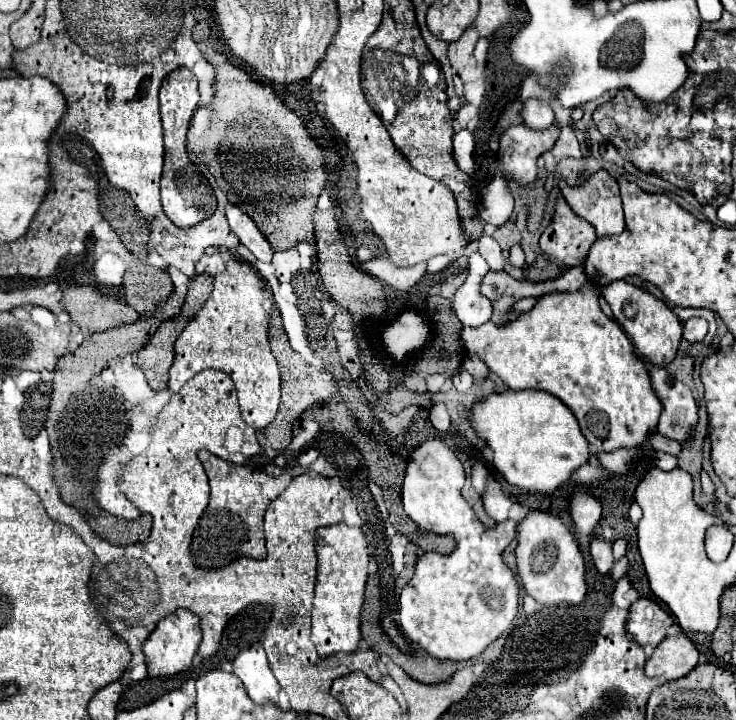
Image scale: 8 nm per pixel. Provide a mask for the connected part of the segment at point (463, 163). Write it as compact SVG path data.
M461 129L453 137L453 155L461 171L467 175L473 175L473 149L475 149L475 139L469 129Z

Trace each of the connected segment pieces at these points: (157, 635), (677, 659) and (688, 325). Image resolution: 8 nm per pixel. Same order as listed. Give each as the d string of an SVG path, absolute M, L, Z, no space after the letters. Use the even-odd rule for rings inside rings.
M177 609L177 613L173 613L171 621L169 621L169 617L163 617L143 645L149 677L175 675L175 673L189 669L199 643L201 643L201 627L199 627L195 613L189 613L187 609Z
M677 633L675 637L667 637L655 647L653 655L645 663L645 675L663 681L681 679L691 669L695 669L697 659L699 651L693 641L687 639L683 633Z
M689 319L683 323L683 339L689 343L701 343L707 335L707 321L705 319Z

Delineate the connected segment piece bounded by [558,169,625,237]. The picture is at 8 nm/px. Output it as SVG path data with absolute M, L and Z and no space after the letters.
M605 169L593 173L585 183L577 185L577 187L569 187L563 179L558 180L558 186L561 193L565 195L569 207L573 209L575 215L583 217L585 221L589 221L595 227L597 237L605 237L605 235L617 235L625 229L625 221L623 221L623 207L621 207L621 197L619 197L619 187L613 175L609 175Z

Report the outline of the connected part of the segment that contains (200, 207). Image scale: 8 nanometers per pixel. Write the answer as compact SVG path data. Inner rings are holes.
M179 67L163 79L161 91L161 121L163 121L163 137L165 137L165 167L161 177L161 203L165 215L179 227L189 229L201 223L203 219L211 217L215 211L215 193L209 187L203 173L191 163L189 153L185 149L185 135L189 129L189 121L193 111L199 105L199 91L197 91L197 77L187 69Z

